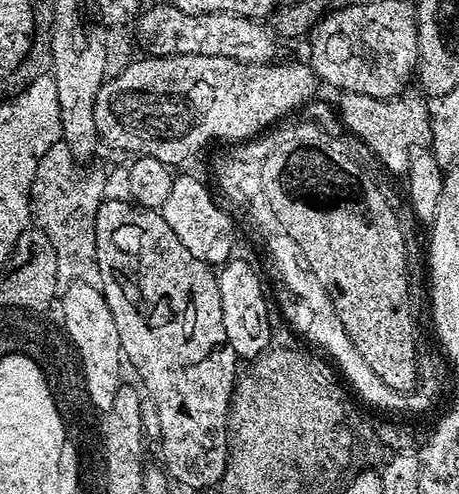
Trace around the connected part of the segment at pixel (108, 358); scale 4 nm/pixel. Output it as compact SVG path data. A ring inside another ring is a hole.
M81 279L70 283L59 294L58 305L64 308L64 321L62 328L68 332L68 339L72 344L80 346L83 353L85 369L88 372L88 383L92 398L96 405L108 408L112 404L114 395L118 395L118 387L122 384L120 377L120 361L122 365L122 354L120 352L120 340L118 339L118 326L114 323L114 315L110 315L110 307L106 303L103 292L91 280Z

